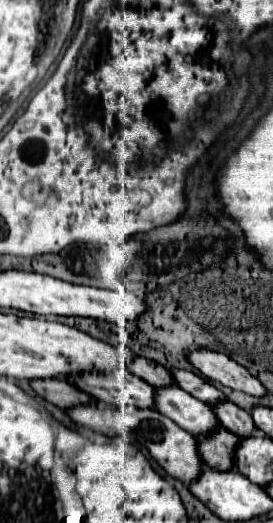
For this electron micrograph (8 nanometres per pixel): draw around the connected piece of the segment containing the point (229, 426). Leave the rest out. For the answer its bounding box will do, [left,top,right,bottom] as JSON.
[215,401,255,437]

